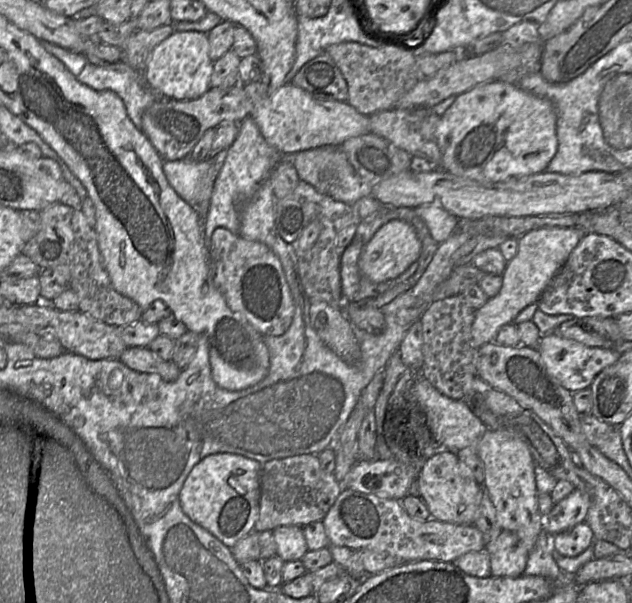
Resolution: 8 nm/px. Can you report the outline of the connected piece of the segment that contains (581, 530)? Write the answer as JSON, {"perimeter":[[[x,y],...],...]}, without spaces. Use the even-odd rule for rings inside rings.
{"perimeter":[[[585,522],[551,536],[553,550],[565,557],[578,556],[591,546],[594,540],[593,531]]]}

